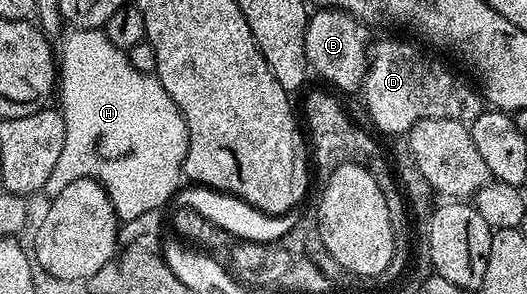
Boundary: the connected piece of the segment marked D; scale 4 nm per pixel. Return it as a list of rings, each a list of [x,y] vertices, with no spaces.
[[[395,38],[378,42],[370,51],[361,91],[377,129],[403,136],[413,128],[413,124],[417,124],[417,120],[448,118],[469,124],[483,114],[485,99],[482,93],[470,81],[462,82],[445,63]]]

